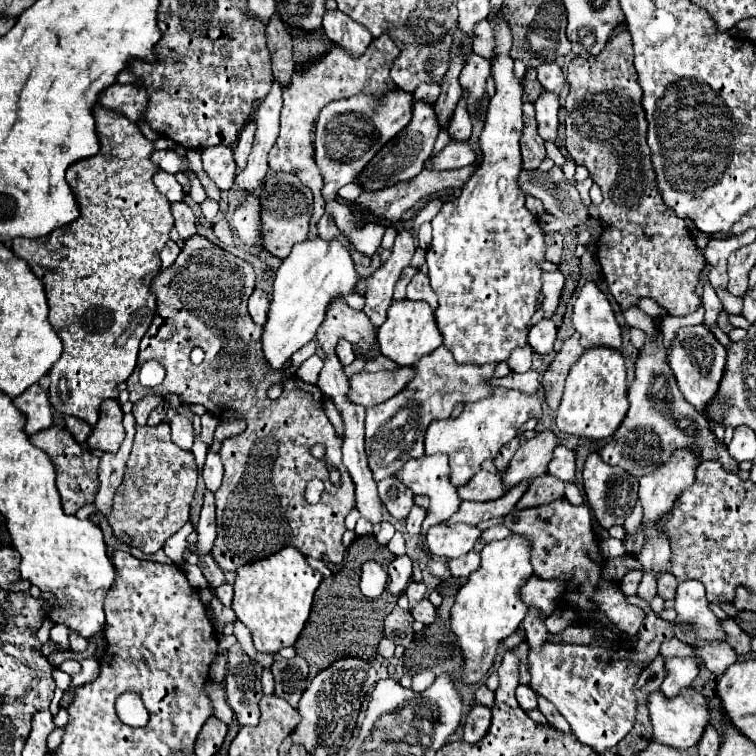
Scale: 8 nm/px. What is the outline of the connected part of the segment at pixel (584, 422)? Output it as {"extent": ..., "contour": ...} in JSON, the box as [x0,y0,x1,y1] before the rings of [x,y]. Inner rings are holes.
{"extent":[556,347,628,439],"contour":[[[590,347],[570,369],[564,397],[558,407],[556,427],[588,439],[606,439],[622,423],[628,409],[626,399],[626,365],[620,351],[610,347]]]}

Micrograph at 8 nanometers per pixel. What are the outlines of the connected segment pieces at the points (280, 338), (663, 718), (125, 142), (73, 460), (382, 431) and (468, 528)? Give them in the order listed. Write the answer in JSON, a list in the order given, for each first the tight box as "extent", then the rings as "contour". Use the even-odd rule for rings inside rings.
[{"extent":[262,231,358,369],"contour":[[[340,231],[340,235],[330,241],[324,241],[322,237],[306,239],[294,245],[292,253],[278,267],[268,321],[262,335],[264,355],[274,369],[280,369],[292,357],[292,353],[296,353],[302,345],[314,339],[318,327],[326,319],[326,309],[330,307],[330,301],[354,293],[358,273],[350,257],[352,249],[354,245],[344,231]]]},{"extent":[648,687,708,749],"contour":[[[692,687],[682,689],[678,697],[662,697],[662,691],[654,691],[648,697],[648,711],[650,711],[650,721],[654,727],[652,739],[662,745],[670,745],[674,749],[688,749],[696,745],[702,737],[704,727],[708,725],[708,701],[704,695],[694,691]]]},{"extent":[12,107,172,425],"contour":[[[94,107],[96,135],[100,151],[94,157],[72,163],[66,171],[66,181],[76,197],[80,217],[66,227],[54,229],[44,239],[16,237],[12,251],[22,257],[36,277],[44,283],[50,325],[64,343],[62,357],[50,369],[50,403],[60,415],[70,415],[86,421],[88,425],[98,423],[100,405],[108,397],[118,397],[118,383],[124,383],[136,367],[138,345],[148,331],[154,311],[156,297],[150,293],[150,281],[160,271],[160,241],[170,239],[172,213],[170,201],[158,193],[152,183],[158,165],[150,161],[154,151],[152,143],[140,133],[134,121],[106,107]]]},{"extent":[30,427,100,515],"contour":[[[58,427],[38,431],[38,433],[30,435],[30,441],[38,449],[48,453],[50,461],[54,463],[56,475],[58,475],[58,491],[60,491],[60,497],[62,497],[62,507],[64,507],[64,511],[68,515],[74,515],[80,507],[84,507],[86,503],[94,501],[94,497],[98,493],[98,487],[100,487],[100,481],[98,481],[100,455],[98,453],[92,453],[86,447],[82,451],[82,447],[74,441],[74,437],[66,429],[58,429]]]},{"extent":[366,345,494,481],"contour":[[[442,345],[434,353],[422,357],[416,365],[416,377],[406,385],[404,391],[394,395],[392,399],[374,405],[366,409],[366,455],[368,455],[368,465],[374,473],[374,479],[380,481],[384,477],[390,477],[402,469],[402,465],[414,457],[424,455],[424,433],[430,421],[434,419],[448,419],[456,403],[468,403],[468,401],[480,401],[488,397],[494,391],[494,385],[490,383],[494,379],[494,365],[458,365],[452,357],[452,353]]]},{"extent":[426,523,480,559],"contour":[[[458,523],[454,527],[434,525],[426,533],[426,545],[430,553],[452,559],[452,557],[464,557],[472,549],[478,537],[480,537],[480,529],[472,525],[464,525],[464,523]]]}]

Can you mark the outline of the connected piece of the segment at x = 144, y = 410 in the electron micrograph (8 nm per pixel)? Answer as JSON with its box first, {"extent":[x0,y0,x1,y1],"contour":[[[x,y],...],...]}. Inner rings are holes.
{"extent":[132,395,162,425],"contour":[[[156,395],[142,397],[142,399],[134,405],[134,409],[132,409],[132,413],[134,413],[134,417],[136,417],[136,425],[146,425],[146,419],[148,419],[150,411],[152,411],[158,403],[162,403],[162,399],[156,397]]]}

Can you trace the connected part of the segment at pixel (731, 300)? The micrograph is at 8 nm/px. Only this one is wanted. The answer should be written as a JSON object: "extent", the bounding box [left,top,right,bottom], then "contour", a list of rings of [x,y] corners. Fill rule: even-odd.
{"extent":[718,291,742,315],"contour":[[[718,291],[718,297],[722,299],[724,311],[728,315],[742,315],[742,297],[734,297],[728,291]]]}

